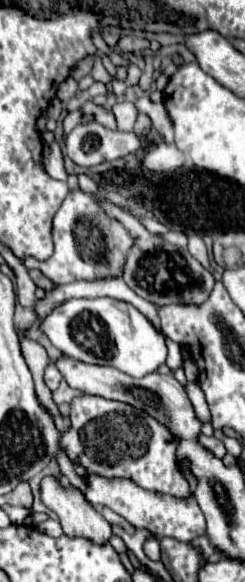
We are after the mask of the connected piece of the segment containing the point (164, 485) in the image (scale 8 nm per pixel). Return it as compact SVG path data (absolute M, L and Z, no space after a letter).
M93 395L75 397L71 401L71 427L63 433L61 443L69 459L73 463L81 463L87 475L131 479L147 491L179 499L187 499L191 495L189 483L175 465L177 437L149 413L133 409L127 403L107 401Z

